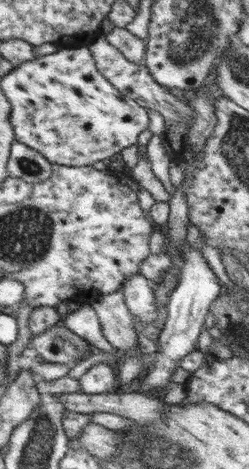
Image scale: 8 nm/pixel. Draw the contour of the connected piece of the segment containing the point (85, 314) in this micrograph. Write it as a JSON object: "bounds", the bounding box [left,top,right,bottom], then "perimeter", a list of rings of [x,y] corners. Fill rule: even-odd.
{"bounds":[60,305,120,355],"perimeter":[[[92,305],[79,306],[76,311],[68,314],[68,316],[60,321],[64,321],[70,331],[80,335],[89,344],[92,344],[93,350],[98,350],[105,354],[120,355],[119,350],[113,347],[102,334],[98,316],[96,316]]]}

